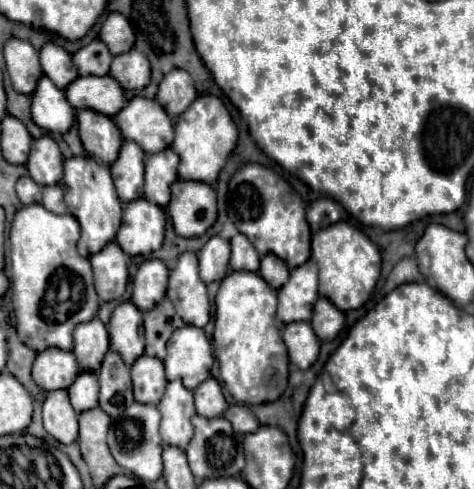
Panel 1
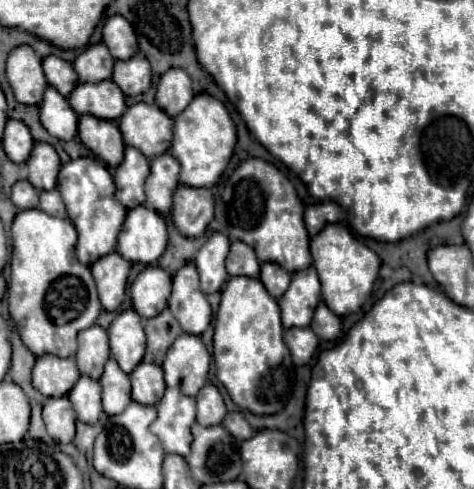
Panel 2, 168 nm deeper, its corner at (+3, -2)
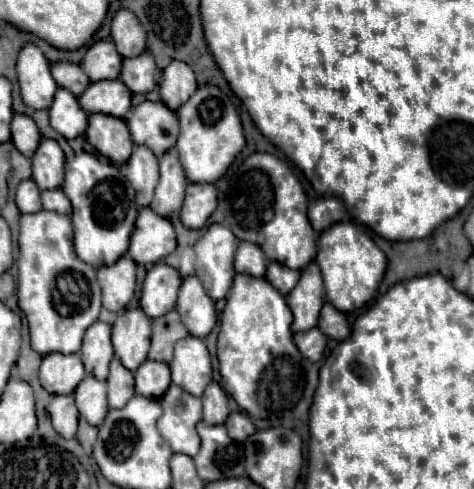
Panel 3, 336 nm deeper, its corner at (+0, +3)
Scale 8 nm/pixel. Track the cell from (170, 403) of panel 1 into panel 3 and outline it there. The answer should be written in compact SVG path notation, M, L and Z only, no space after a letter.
M170 385L164 397L160 397L160 405L164 409L158 419L160 435L168 441L174 453L194 457L200 449L196 423L202 419L202 401L178 385Z

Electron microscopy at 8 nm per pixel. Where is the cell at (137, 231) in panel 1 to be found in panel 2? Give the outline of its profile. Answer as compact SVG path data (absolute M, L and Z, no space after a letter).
M145 206L129 210L125 226L121 228L117 252L129 262L151 264L157 262L167 246L167 224L165 220Z

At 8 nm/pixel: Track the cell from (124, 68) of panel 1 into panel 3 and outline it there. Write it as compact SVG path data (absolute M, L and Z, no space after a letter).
M144 51L140 57L122 59L120 79L128 85L132 93L148 93L156 87L158 67L154 63L152 53Z

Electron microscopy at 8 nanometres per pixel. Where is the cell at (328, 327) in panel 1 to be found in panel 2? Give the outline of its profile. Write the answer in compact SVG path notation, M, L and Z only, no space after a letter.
M323 302L321 306L317 306L313 322L311 322L311 330L323 338L323 340L337 340L341 338L341 318L335 316Z

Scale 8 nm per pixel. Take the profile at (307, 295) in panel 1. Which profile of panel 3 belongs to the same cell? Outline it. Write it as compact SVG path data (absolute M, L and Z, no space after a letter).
M312 261L308 267L302 269L302 277L298 285L286 297L288 307L294 315L292 331L308 331L316 327L320 309L324 305L324 285L318 265Z

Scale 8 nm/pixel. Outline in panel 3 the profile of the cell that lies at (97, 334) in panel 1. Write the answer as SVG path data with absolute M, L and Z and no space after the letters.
M96 321L86 329L82 349L80 349L86 373L100 381L108 377L108 365L114 355L114 349L110 343L110 329L112 327L108 323Z

